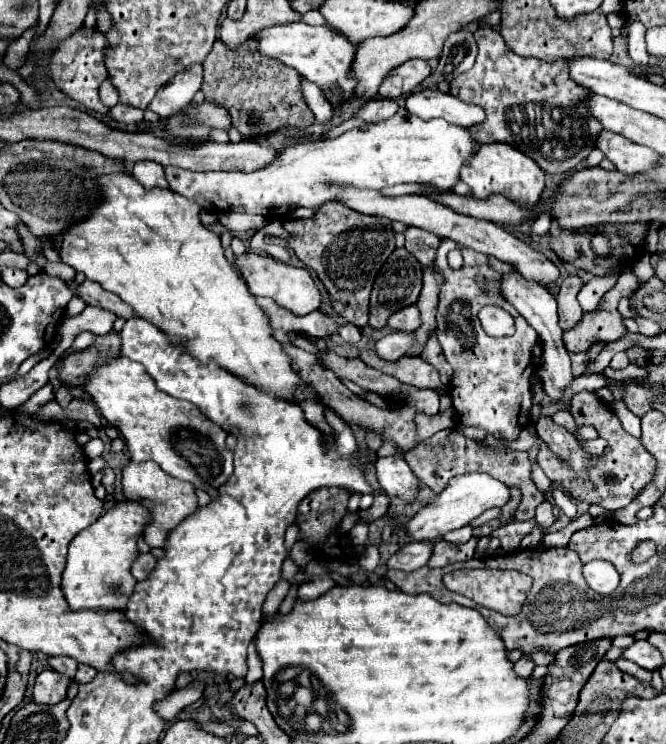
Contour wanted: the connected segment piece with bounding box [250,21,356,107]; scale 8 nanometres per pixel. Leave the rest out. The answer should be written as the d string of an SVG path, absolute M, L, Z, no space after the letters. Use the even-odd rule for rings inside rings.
M294 21L294 23L284 23L284 25L274 25L274 27L260 29L250 39L258 43L258 53L260 55L278 59L278 61L286 63L288 67L296 69L308 81L316 83L324 91L324 97L334 107L340 101L354 97L356 79L348 77L350 65L352 65L352 59L354 59L354 45L350 45L344 35L332 31L330 27L312 27L312 25L302 23L302 21ZM334 85L338 85L342 89L340 95L328 91L328 87L334 87Z

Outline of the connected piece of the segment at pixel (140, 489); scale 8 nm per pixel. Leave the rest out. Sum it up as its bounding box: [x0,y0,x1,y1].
[122,461,198,549]

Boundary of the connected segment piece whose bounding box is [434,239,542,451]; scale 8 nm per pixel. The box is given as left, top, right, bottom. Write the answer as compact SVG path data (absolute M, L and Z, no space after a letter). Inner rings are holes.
M442 239L438 247L434 269L444 279L440 285L440 303L438 303L438 341L446 355L446 361L452 365L454 375L450 381L450 399L456 411L458 423L456 429L462 431L464 427L484 429L486 437L480 445L488 451L508 451L506 443L516 441L520 431L530 423L530 407L532 407L532 393L530 393L530 377L540 363L540 337L528 325L528 321L504 301L500 291L496 289L498 273L488 267L486 255L474 253L472 249L462 249L464 265L460 269L452 269L446 261L448 251L458 249L454 241ZM474 275L482 275L486 281L486 289L480 289ZM484 305L498 305L506 309L516 319L516 333L512 337L488 337L478 321L478 311ZM494 433L500 433L502 439L496 439Z

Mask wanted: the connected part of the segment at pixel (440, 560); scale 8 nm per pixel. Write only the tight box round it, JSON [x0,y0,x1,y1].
[428,537,478,567]

